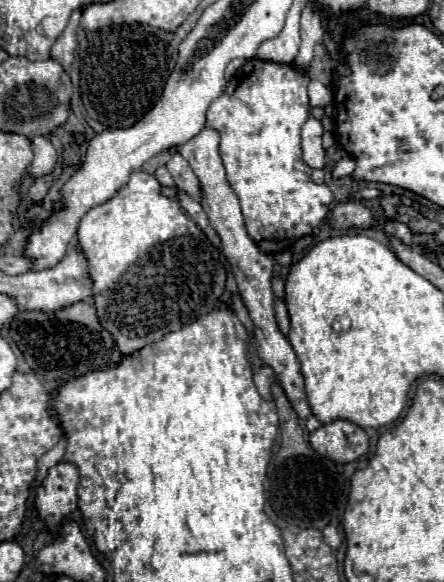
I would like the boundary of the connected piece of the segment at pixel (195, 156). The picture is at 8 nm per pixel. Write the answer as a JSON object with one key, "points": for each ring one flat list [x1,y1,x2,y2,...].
{"points":[[204,126,202,132,198,132,198,136,190,138,186,144,182,144,178,148,178,152,188,160,188,164,192,166,194,174,200,180,200,188,202,188,202,208,212,224,212,228,218,232,220,240,222,240,222,250,232,266,232,272,236,276,238,282,238,292,250,312,250,318,254,322,254,338,256,338,256,350,258,356,262,358,262,362,266,366,270,366,276,374,278,384,284,388,286,398,290,400,292,408,296,410,298,418,306,420,312,410,306,398,306,390,304,390,304,376,300,372,300,360,296,358,296,352,292,350,290,342,284,338,284,334,278,330,278,324,274,320,274,294,270,288,270,280,272,280,272,268,274,268,274,258,270,254,264,254,258,250,256,242,248,236,246,226,244,226,244,218,240,212,240,204,238,204,238,196,234,194,234,190,230,188,228,180,226,180,226,172,224,172,224,164,220,160,220,136,218,130]]}

